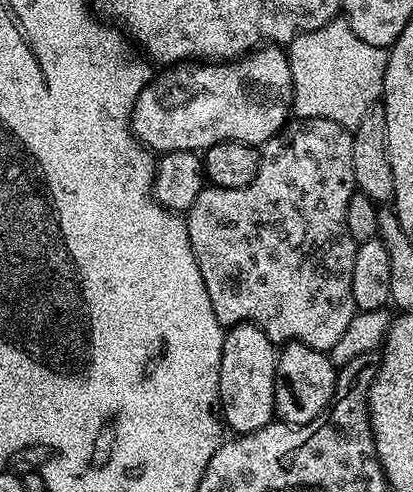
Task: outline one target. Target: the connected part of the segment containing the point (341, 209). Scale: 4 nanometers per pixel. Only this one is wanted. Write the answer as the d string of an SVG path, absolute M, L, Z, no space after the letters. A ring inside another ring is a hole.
M295 119L283 126L274 137L264 141L259 155L257 175L245 187L236 189L217 189L205 187L193 199L191 208L186 210L185 220L187 234L193 255L197 259L197 267L201 271L201 279L205 283L205 291L209 291L209 299L213 303L213 311L220 325L256 325L271 341L276 343L294 343L308 345L311 349L330 351L333 343L345 335L345 327L356 315L355 300L351 284L353 283L353 259L357 243L349 235L345 223L345 211L349 211L349 199L356 193L355 176L353 175L353 136L345 127L333 123L329 119Z

